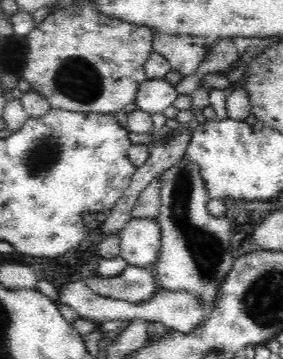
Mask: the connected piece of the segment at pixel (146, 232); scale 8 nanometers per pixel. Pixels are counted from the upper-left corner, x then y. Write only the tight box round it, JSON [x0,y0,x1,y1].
[118,218,161,266]

